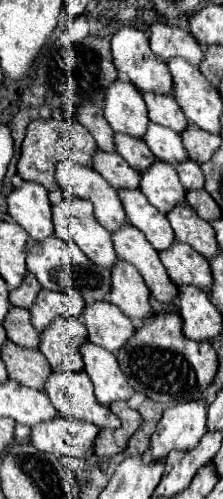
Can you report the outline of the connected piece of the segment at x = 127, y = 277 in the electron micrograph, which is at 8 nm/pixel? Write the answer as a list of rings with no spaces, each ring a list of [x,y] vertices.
[[[116,260],[112,266],[112,286],[110,286],[110,302],[116,304],[134,324],[136,320],[152,318],[152,308],[148,304],[150,290],[144,284],[144,278],[132,264],[126,260]]]

